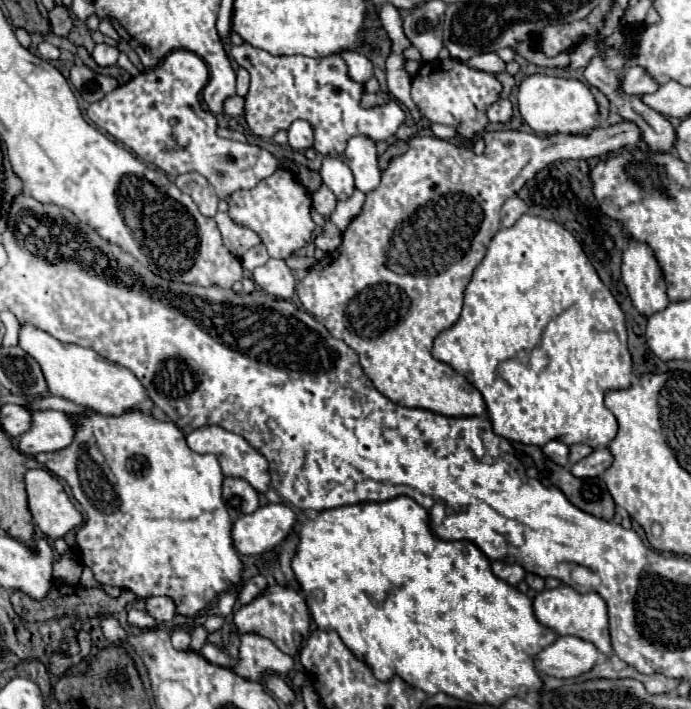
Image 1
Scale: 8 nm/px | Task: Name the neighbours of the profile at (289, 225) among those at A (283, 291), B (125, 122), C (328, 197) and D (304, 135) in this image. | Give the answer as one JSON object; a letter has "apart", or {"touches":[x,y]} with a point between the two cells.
{"A":{"touches":[278,258]},"B":{"touches":[262,180]},"C":{"touches":[310,199]},"D":"apart"}

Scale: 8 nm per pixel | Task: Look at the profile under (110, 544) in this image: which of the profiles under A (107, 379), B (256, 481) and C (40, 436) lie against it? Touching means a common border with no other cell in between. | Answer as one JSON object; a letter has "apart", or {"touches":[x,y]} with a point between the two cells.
{"A":{"touches":[120,414]},"B":{"touches":[204,454]},"C":{"touches":[66,446]}}

